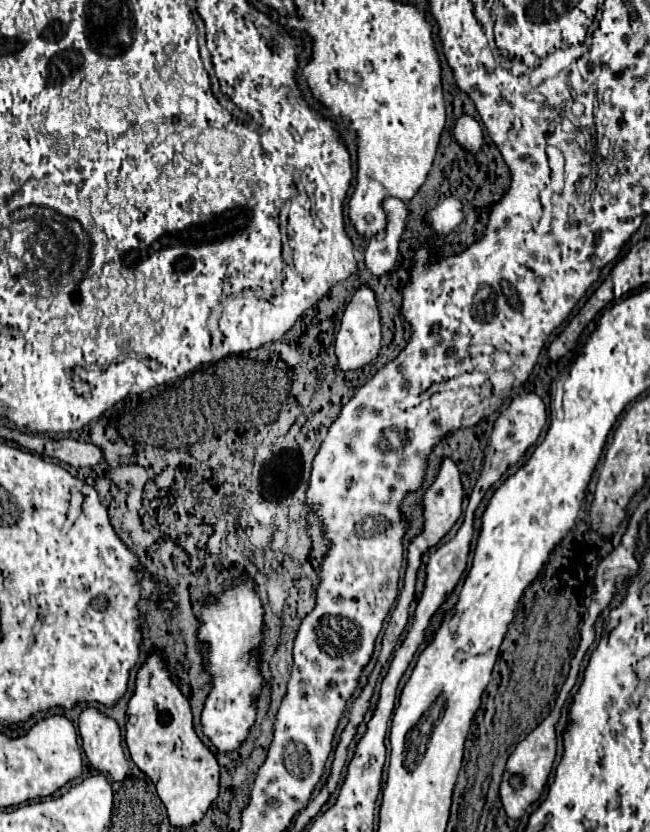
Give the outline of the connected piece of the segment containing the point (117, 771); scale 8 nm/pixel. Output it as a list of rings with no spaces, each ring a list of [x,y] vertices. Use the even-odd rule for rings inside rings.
[[[87,706],[79,714],[79,732],[89,762],[99,772],[107,772],[111,778],[123,780],[127,774],[127,760],[121,748],[119,724],[103,710]]]

